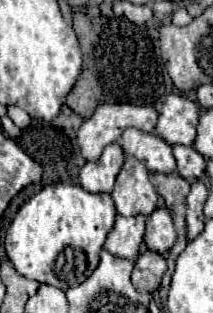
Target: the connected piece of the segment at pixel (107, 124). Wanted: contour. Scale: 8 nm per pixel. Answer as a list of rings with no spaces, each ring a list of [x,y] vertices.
[[[98,105],[94,115],[78,129],[80,155],[86,161],[98,161],[102,149],[116,143],[124,129],[134,127],[144,133],[154,133],[158,113],[150,105]]]

